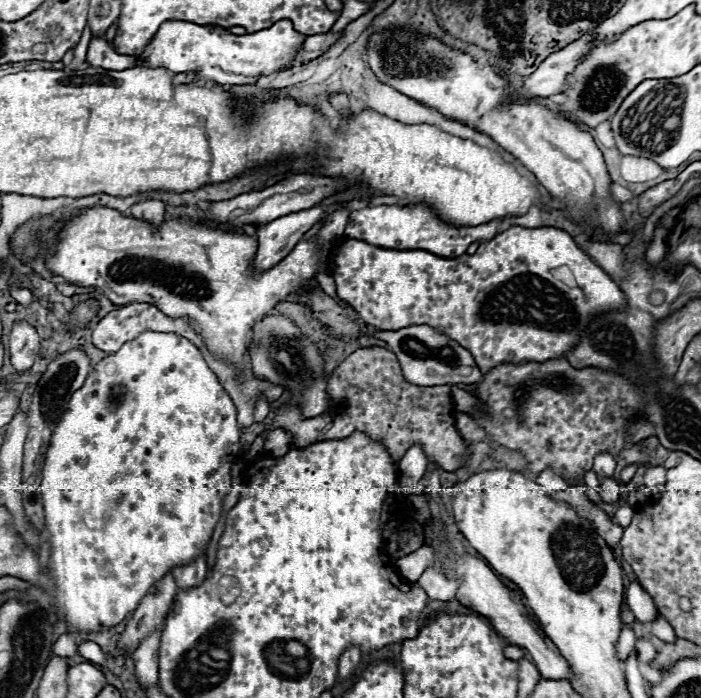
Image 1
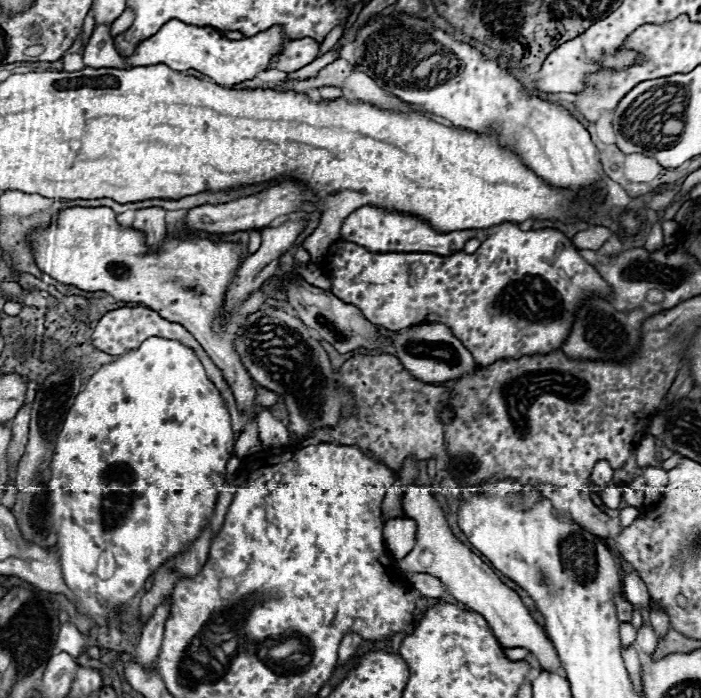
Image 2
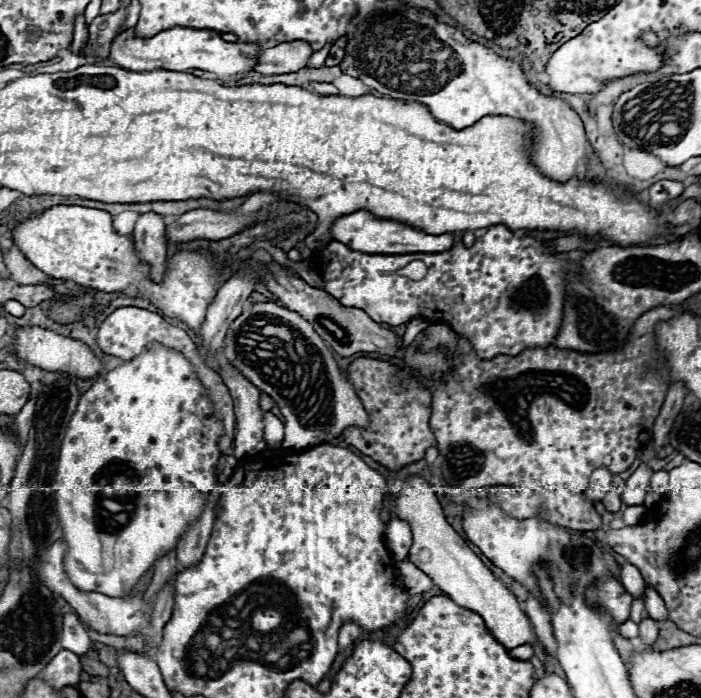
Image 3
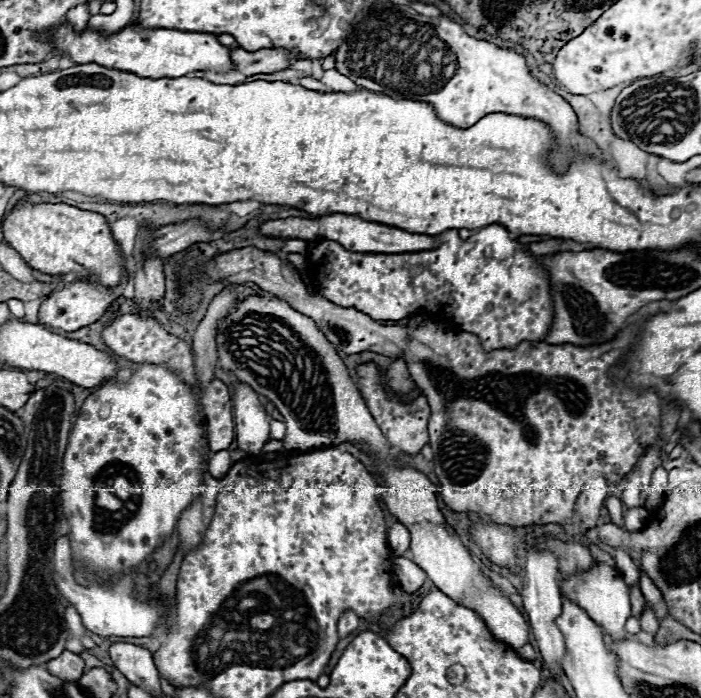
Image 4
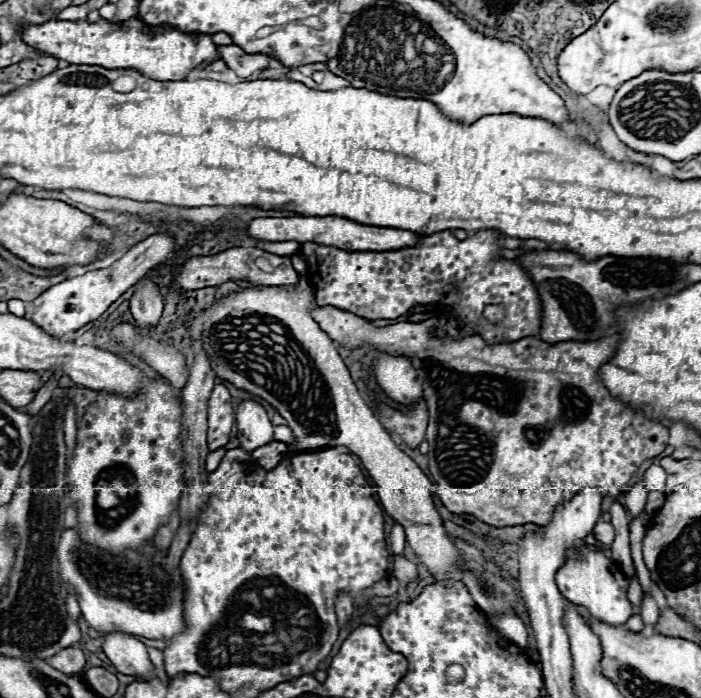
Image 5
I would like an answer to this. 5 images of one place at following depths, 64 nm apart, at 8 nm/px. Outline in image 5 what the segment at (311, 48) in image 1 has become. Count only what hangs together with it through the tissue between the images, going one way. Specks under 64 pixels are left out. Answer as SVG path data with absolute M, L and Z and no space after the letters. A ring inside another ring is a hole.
M228 44L228 46L218 46L220 58L226 62L230 70L234 70L240 78L246 78L254 74L256 70L266 70L270 64L270 56L264 54L246 54L240 46Z

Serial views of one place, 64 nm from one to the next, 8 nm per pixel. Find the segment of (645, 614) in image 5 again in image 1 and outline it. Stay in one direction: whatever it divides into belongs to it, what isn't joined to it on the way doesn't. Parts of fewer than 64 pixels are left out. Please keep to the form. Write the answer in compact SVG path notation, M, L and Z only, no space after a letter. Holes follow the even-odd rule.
M640 638L636 642L636 654L638 654L638 660L640 662L652 662L654 656L656 656L656 648L654 648L654 644L650 640Z

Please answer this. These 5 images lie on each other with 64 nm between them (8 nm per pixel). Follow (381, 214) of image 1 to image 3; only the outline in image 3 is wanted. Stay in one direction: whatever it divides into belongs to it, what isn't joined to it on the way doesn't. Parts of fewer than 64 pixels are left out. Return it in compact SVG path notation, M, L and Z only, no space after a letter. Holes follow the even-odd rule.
M358 210L346 216L340 216L332 222L330 234L334 240L350 246L352 250L366 252L366 254L408 254L408 252L444 252L452 246L454 236L452 234L426 234L422 230L416 230L412 226L394 222L394 220L380 220L374 218L366 210Z

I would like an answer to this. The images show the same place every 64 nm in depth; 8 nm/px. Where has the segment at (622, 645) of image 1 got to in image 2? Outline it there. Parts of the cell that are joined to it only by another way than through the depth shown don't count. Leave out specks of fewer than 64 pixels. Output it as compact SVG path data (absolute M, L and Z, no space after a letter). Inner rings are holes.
M622 622L620 624L620 638L622 638L622 644L628 646L636 640L636 628L630 624L630 622Z

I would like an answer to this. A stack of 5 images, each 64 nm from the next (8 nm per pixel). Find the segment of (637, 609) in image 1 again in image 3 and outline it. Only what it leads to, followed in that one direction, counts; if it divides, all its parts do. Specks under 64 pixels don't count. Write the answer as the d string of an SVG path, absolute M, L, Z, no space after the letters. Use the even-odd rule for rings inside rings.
M624 562L620 566L620 582L626 586L626 590L634 596L634 598L642 598L644 596L644 580L642 574L638 572L636 566L632 566L630 562Z

